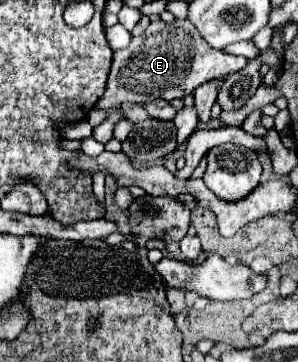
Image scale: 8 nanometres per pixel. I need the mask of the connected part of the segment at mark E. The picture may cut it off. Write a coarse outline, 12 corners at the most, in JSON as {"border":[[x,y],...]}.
{"border":[[189,20],[151,22],[113,54],[95,108],[191,96],[247,58]]}

